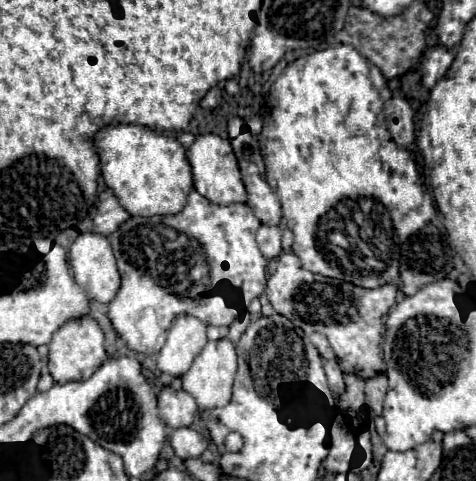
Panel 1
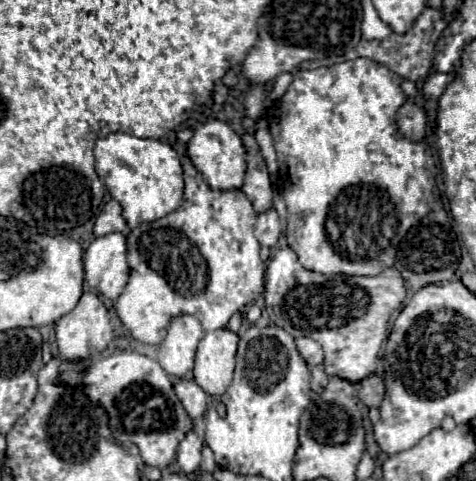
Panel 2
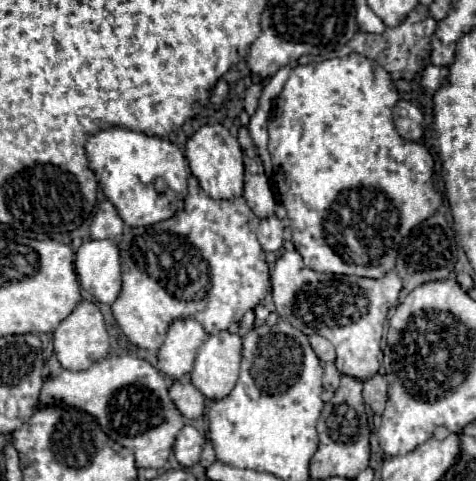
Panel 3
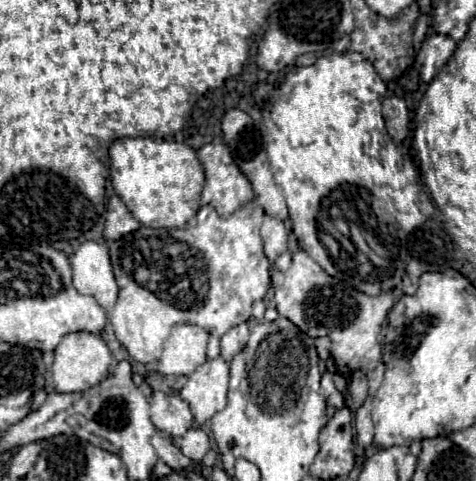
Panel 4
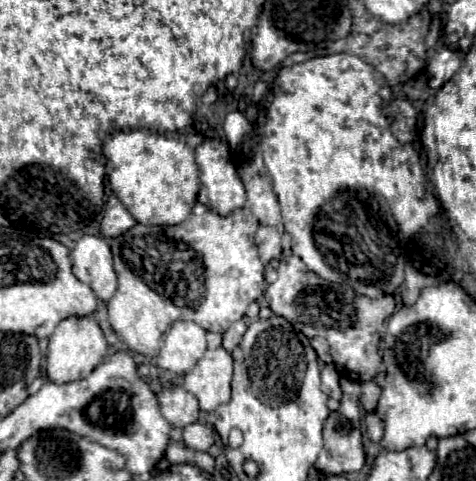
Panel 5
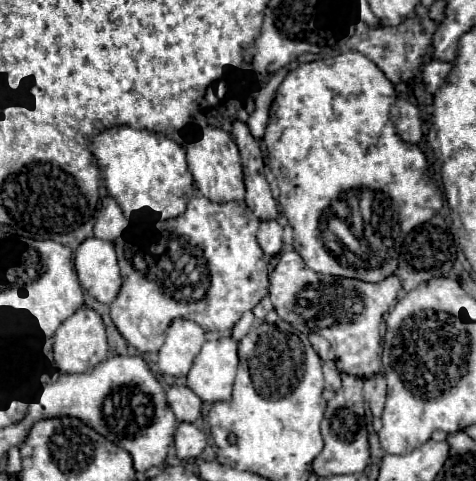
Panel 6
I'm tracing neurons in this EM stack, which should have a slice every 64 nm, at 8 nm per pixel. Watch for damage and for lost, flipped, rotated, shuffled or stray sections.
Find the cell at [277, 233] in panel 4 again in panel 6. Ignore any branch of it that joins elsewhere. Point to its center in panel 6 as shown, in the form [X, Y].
[269, 236]

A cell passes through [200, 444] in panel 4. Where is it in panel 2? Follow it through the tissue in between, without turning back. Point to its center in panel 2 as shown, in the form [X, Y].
[189, 455]

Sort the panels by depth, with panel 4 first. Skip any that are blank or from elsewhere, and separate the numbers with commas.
4, 5, 1, 6, 3, 2

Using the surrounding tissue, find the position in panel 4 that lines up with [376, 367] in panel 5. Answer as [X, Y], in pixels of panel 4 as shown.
[373, 364]

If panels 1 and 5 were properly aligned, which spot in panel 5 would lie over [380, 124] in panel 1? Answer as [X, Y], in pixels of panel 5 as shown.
[383, 123]

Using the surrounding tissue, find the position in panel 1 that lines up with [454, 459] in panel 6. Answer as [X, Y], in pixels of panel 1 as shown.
[454, 457]

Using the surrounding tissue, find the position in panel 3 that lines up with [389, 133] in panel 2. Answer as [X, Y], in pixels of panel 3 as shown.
[387, 133]

